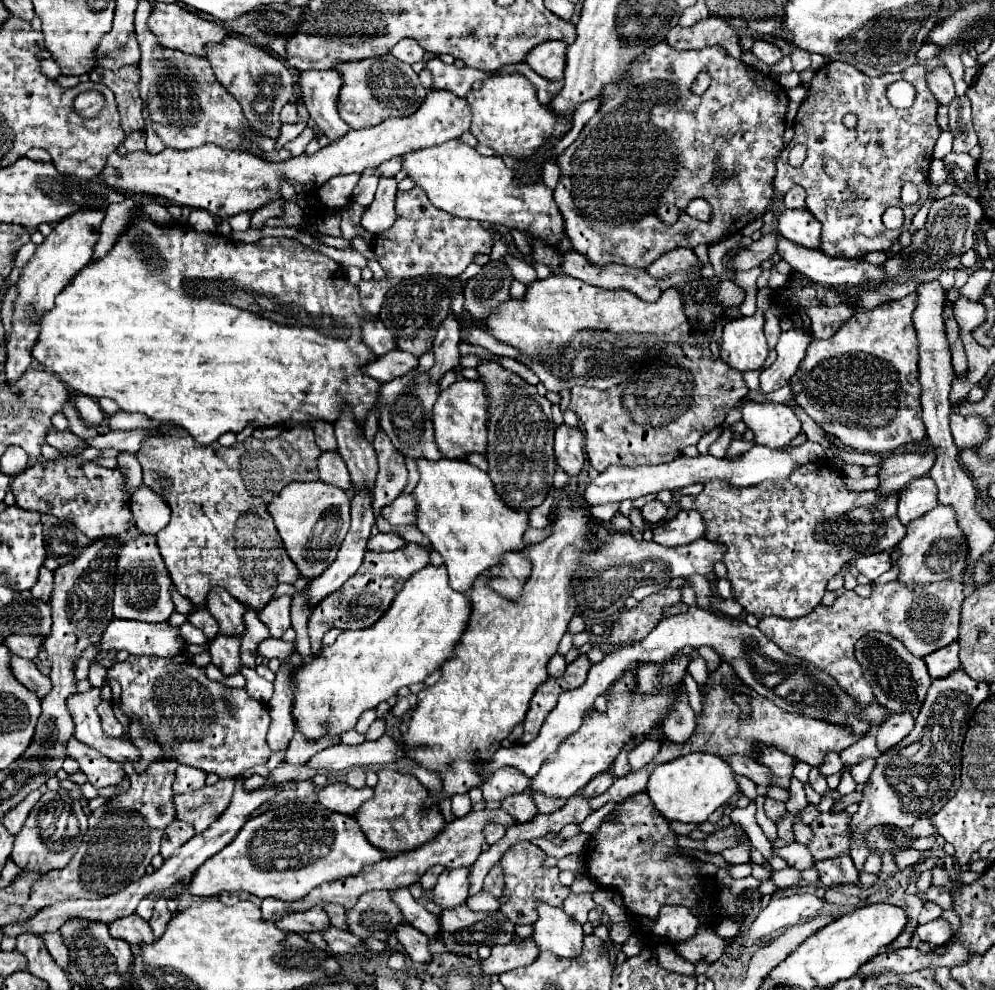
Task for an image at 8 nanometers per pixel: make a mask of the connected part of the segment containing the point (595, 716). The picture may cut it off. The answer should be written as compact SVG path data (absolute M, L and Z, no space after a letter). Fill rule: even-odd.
M673 656L665 662L665 674L663 674L663 694L659 696L647 696L641 698L635 692L635 672L625 672L621 680L613 684L613 690L607 698L607 714L599 712L587 712L583 718L581 730L571 734L557 750L555 758L547 760L541 770L537 772L537 778L531 778L531 792L539 792L549 798L571 798L575 796L593 776L601 774L609 768L609 764L617 758L621 746L629 738L641 738L645 736L659 720L663 720L673 704L673 690L677 684L681 684L681 678L687 670L689 656Z

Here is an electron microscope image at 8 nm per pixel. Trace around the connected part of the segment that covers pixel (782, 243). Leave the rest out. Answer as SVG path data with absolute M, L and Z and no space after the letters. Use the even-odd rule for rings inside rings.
M779 238L777 254L791 264L795 272L801 272L813 282L831 286L859 286L861 282L871 282L883 278L883 270L873 264L863 264L857 260L831 258L821 250L809 250L797 246L785 238Z

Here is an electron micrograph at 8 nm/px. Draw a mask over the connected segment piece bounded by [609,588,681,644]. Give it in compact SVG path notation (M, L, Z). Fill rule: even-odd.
M663 588L657 594L647 596L635 608L623 610L615 620L615 628L611 632L611 644L631 644L649 634L649 630L663 618L663 608L677 604L681 598L679 590Z

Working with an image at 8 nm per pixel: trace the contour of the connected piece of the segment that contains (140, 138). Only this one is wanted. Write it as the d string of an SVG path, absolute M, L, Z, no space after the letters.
M139 130L139 132L133 132L133 134L129 134L125 140L123 140L123 144L125 144L125 148L129 150L129 152L135 152L135 150L143 150L145 148L145 134Z

